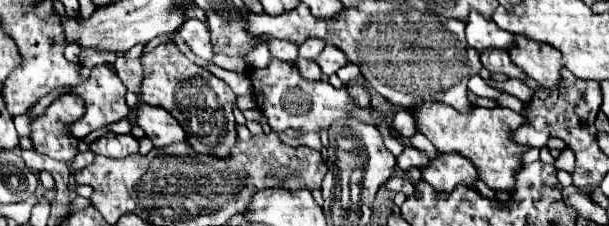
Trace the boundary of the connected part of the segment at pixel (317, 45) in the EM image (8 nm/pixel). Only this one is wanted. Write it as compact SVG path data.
M306 39L306 41L298 47L298 53L300 53L302 57L314 61L314 59L320 55L322 49L324 49L324 43L322 43L322 41L318 41L318 39Z

